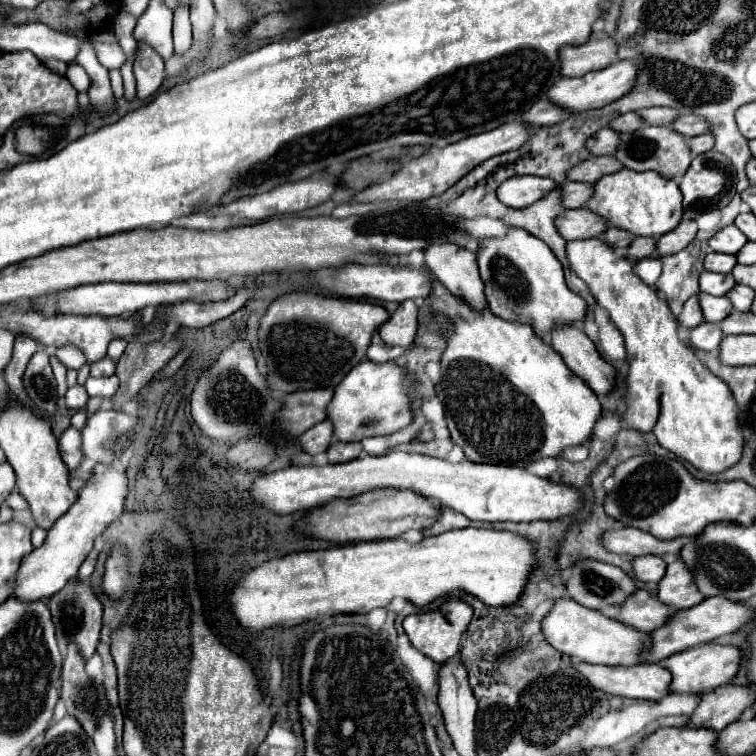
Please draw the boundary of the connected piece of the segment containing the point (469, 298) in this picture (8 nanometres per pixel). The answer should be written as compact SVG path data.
M436 244L424 250L428 270L448 288L450 294L462 298L470 308L482 312L488 308L484 298L484 282L478 274L476 254L452 244Z

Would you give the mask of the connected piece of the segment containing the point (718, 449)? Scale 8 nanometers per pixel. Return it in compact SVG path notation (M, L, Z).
M600 238L572 240L566 246L572 270L588 284L598 304L608 310L610 320L622 332L626 342L626 360L630 364L626 384L628 398L622 422L640 432L652 432L658 444L678 458L690 462L704 474L720 474L740 460L744 436L740 434L736 400L722 378L716 378L678 338L678 320L666 300L634 274L634 264L618 256L612 246Z

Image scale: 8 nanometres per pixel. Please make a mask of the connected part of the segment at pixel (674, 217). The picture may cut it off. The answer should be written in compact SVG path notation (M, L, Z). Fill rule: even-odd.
M622 168L594 184L594 194L586 202L586 208L634 236L660 238L678 226L682 218L682 194L676 180L662 178L656 172L632 172Z

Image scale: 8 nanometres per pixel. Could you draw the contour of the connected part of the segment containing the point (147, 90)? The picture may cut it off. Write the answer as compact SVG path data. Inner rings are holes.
M138 44L138 50L140 52L134 60L134 76L138 82L138 98L146 100L160 88L166 74L162 58L148 44Z

